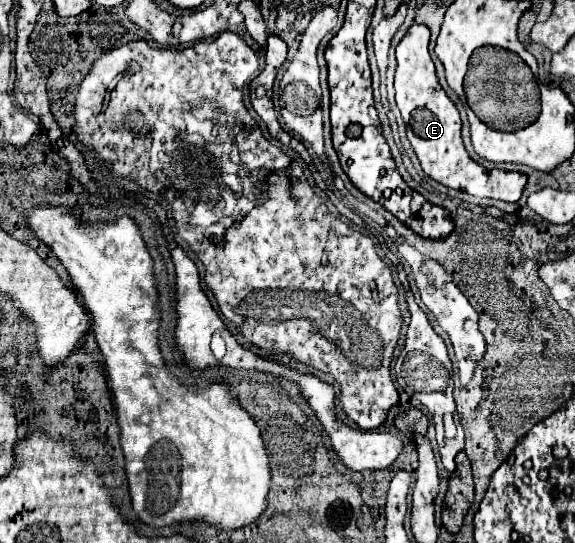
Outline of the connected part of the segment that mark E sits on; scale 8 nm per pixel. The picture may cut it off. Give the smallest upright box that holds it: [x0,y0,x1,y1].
[395,25,527,203]

